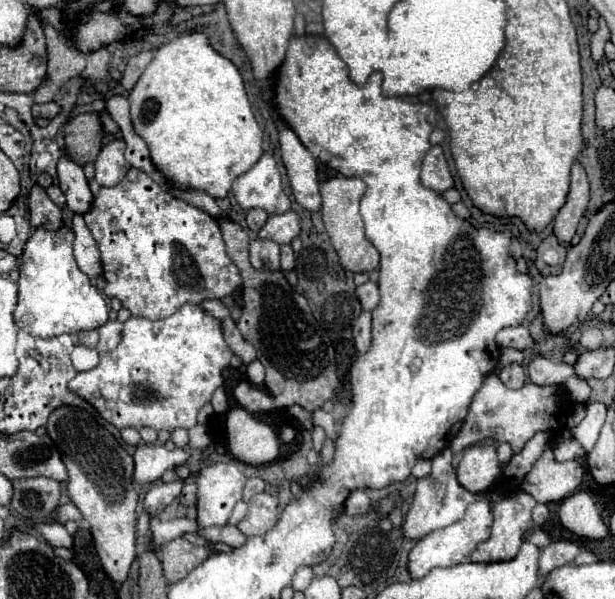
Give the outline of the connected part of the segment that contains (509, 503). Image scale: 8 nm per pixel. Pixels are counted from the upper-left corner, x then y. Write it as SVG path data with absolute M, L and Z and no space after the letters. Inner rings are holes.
M516 490L514 494L492 504L494 524L492 534L486 542L480 542L470 554L472 562L496 562L498 558L514 558L522 536L534 528L532 508L536 500L524 492Z

